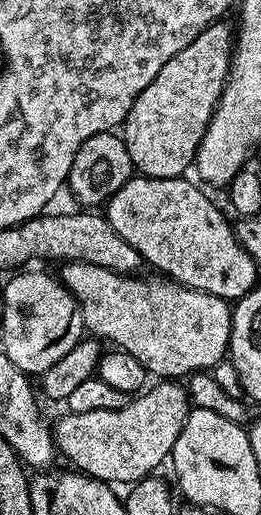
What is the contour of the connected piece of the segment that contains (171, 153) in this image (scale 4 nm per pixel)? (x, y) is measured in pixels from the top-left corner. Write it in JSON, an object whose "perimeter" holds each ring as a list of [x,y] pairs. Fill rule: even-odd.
{"perimeter":[[[226,20],[214,21],[211,26],[201,31],[185,51],[177,51],[161,71],[157,71],[157,79],[145,87],[137,95],[129,115],[123,120],[121,136],[129,151],[132,166],[144,177],[181,177],[195,164],[195,156],[201,147],[205,131],[215,113],[227,76],[231,70],[231,55],[233,52],[233,29],[227,26]]]}

